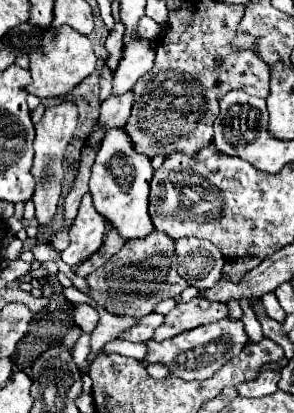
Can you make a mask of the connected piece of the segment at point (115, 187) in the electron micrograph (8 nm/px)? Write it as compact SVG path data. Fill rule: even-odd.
M124 126L108 130L100 144L96 162L92 166L90 194L94 198L96 210L120 232L120 236L124 236L124 240L144 238L154 228L148 214L152 176L154 176L152 158L136 152Z

